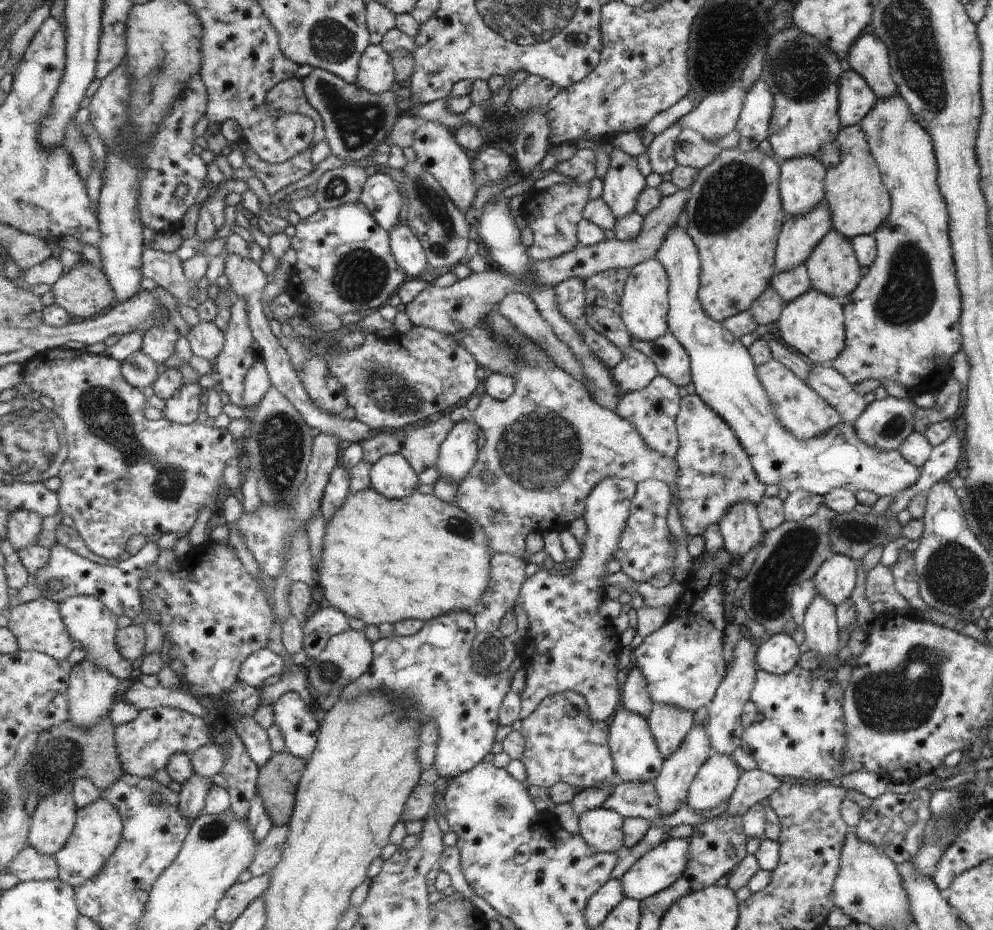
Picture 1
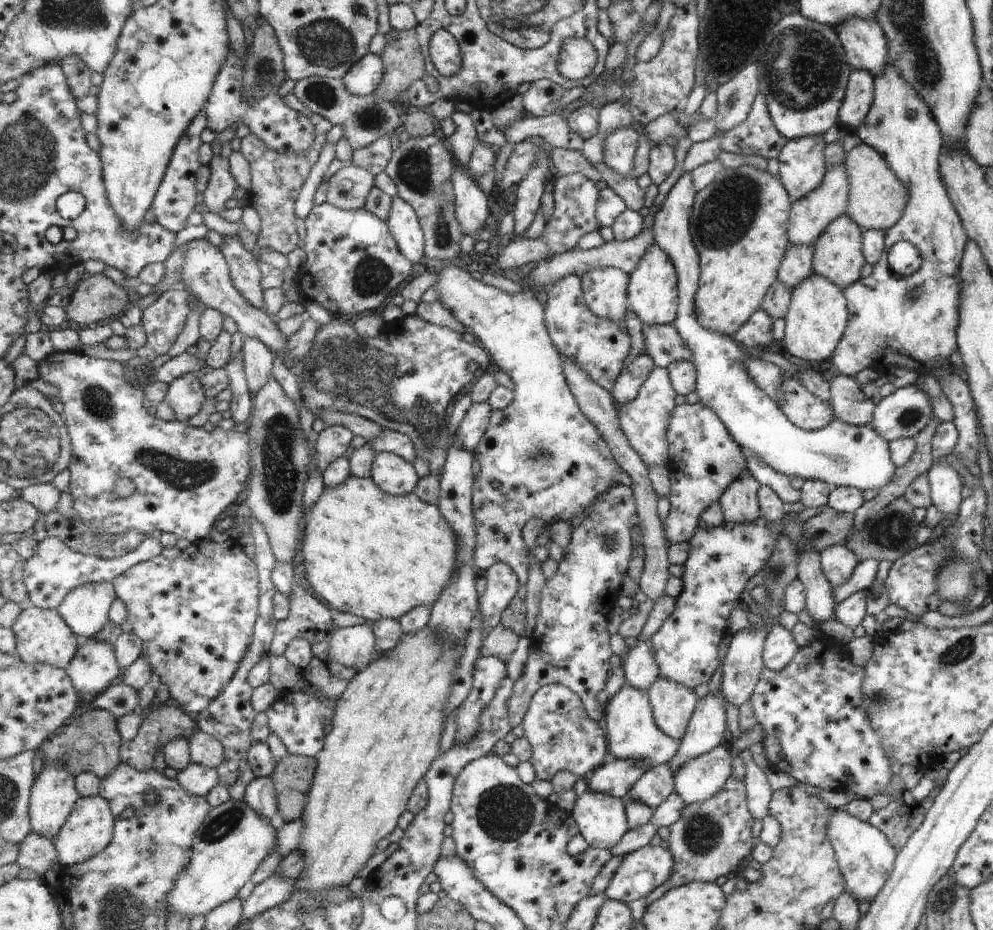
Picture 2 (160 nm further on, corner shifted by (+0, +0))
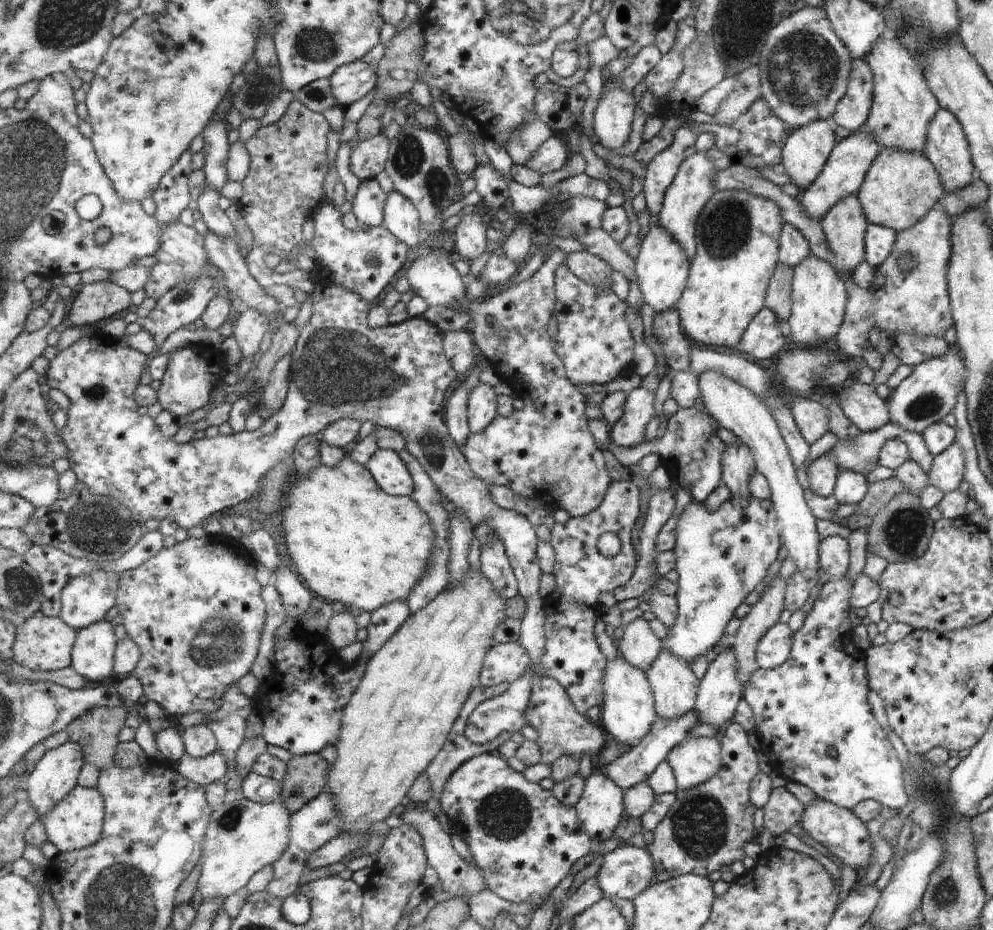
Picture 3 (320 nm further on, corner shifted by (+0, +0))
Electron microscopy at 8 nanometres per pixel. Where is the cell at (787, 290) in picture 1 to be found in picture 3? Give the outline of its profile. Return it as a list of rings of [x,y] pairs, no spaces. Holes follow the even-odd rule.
[[[783,223],[778,234],[778,262],[792,268],[804,256],[811,255],[807,243],[794,226]]]

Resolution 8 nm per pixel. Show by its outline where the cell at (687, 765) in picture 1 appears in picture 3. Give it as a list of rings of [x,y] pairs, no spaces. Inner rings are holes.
[[[727,647],[715,655],[700,680],[695,708],[700,714],[700,724],[711,724],[720,733],[742,698],[741,692],[742,684],[736,675],[736,660],[733,651]]]

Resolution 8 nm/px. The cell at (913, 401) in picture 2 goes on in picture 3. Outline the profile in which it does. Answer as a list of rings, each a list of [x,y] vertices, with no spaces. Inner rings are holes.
[[[948,346],[942,355],[922,360],[912,367],[911,374],[892,390],[886,400],[890,421],[900,429],[917,432],[917,434],[926,426],[938,423],[943,416],[947,416],[953,410],[965,375],[964,362],[955,347]]]

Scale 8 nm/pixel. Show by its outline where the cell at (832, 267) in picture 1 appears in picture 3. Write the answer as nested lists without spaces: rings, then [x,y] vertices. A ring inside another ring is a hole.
[[[856,194],[837,200],[829,210],[825,211],[825,214],[822,214],[819,222],[825,242],[834,258],[831,268],[834,272],[847,271],[851,274],[855,266],[864,260],[864,233],[868,226]]]

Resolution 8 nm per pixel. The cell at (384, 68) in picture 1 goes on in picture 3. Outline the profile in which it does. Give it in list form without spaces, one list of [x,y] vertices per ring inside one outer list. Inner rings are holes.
[[[364,60],[341,67],[331,78],[331,90],[341,108],[365,98],[379,80],[377,68]]]

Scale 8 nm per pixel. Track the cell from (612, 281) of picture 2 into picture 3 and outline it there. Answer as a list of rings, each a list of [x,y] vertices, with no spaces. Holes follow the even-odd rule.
[[[574,251],[568,254],[566,265],[572,269],[581,280],[587,281],[594,287],[611,288],[609,274],[614,268],[602,258],[593,256],[587,251]]]

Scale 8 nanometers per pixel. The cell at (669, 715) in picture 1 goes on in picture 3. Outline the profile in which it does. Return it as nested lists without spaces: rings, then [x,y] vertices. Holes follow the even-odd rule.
[[[663,648],[647,674],[661,718],[674,719],[695,710],[700,679],[687,661]]]

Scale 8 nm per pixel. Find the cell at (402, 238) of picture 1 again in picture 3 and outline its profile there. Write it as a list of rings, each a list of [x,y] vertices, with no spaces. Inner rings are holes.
[[[392,189],[388,194],[384,208],[384,226],[387,227],[399,240],[405,241],[411,248],[419,246],[427,238],[421,233],[420,210],[405,194]]]

